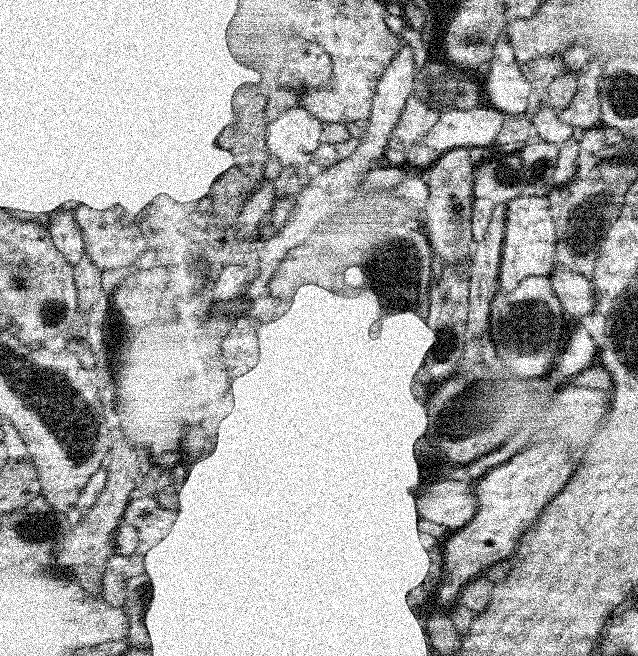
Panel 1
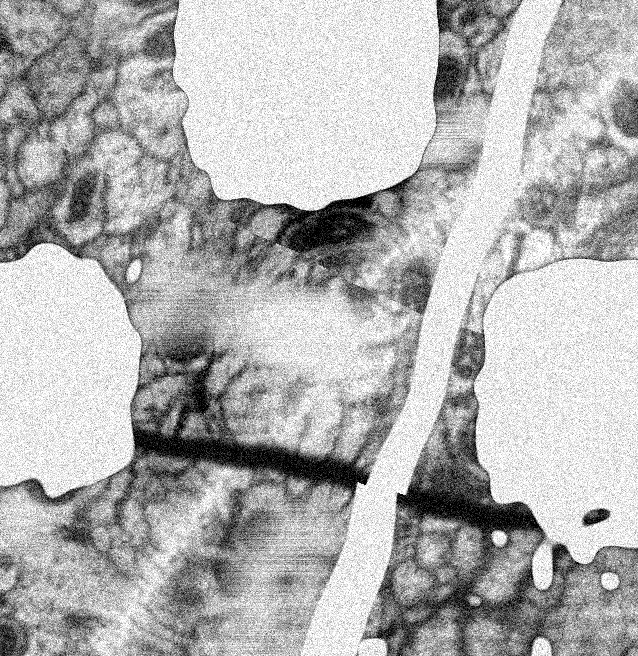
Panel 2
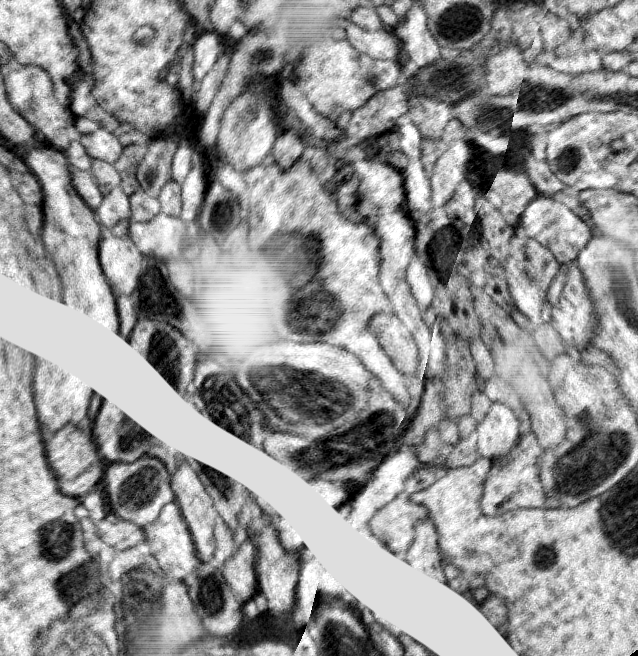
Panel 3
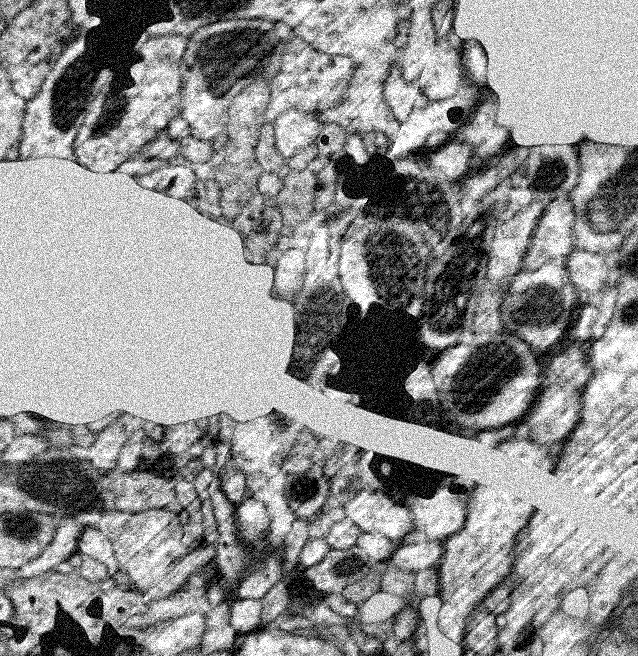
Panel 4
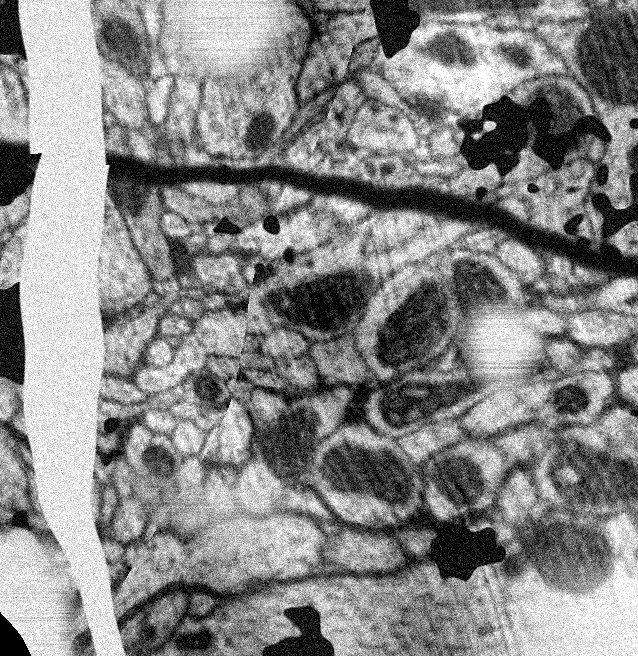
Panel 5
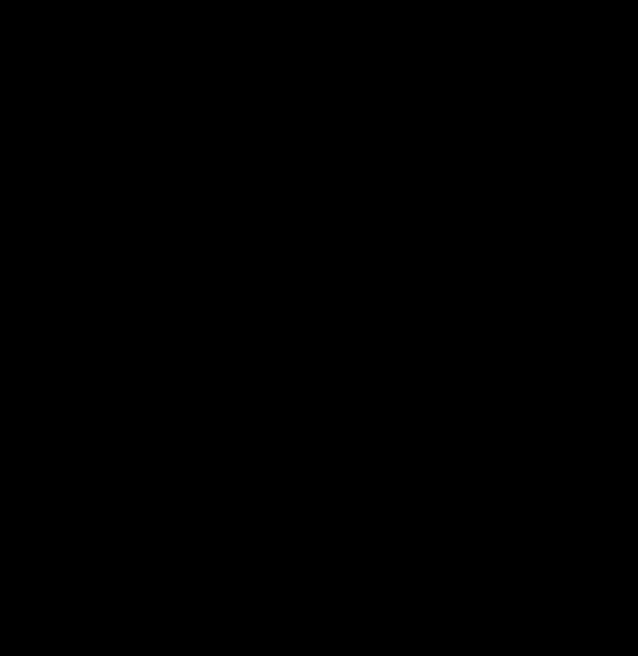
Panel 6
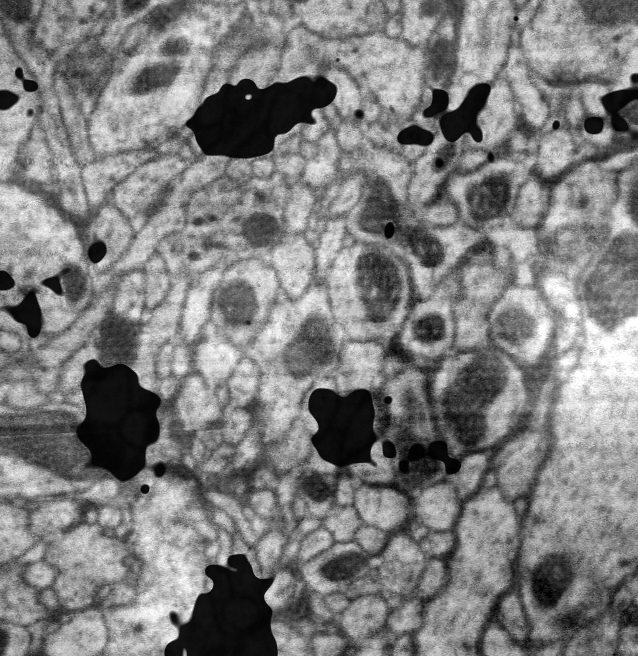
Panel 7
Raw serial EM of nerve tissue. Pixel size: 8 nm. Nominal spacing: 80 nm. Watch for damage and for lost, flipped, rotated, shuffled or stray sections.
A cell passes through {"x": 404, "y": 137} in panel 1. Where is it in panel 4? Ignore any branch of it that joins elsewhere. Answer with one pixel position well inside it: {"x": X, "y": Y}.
{"x": 438, "y": 71}

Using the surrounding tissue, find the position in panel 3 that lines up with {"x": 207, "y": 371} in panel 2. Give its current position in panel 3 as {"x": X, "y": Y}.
{"x": 409, "y": 240}

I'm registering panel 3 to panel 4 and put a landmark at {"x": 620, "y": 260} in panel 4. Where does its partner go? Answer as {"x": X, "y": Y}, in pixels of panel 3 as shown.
{"x": 106, "y": 557}

